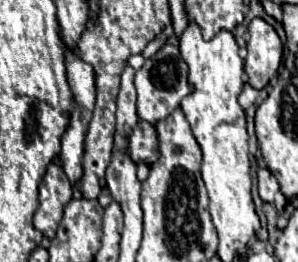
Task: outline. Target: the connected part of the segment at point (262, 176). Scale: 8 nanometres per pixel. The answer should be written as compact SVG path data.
M259 168L259 196L264 202L274 204L275 195L280 186L267 168Z

